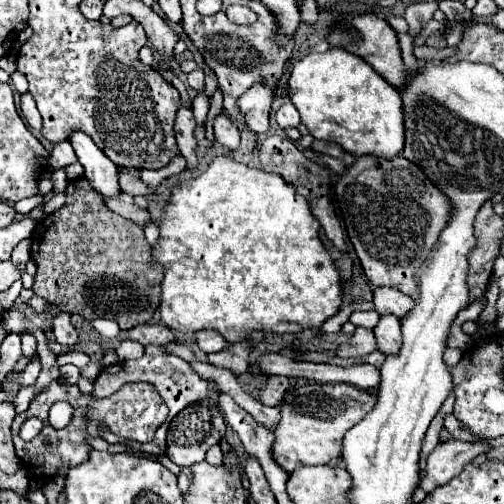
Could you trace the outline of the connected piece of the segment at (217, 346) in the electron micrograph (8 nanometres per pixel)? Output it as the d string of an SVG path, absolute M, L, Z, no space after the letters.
M199 331L195 333L195 341L199 349L203 349L205 353L219 353L221 349L227 347L227 341L215 331Z

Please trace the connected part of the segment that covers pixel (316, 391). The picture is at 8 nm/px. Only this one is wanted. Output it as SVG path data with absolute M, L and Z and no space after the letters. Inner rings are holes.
M309 383L301 389L295 389L291 399L293 401L289 401L287 395L279 405L283 417L275 427L275 445L273 445L275 461L287 471L295 471L303 465L327 465L331 459L339 459L343 449L341 447L343 435L375 407L373 393L355 389L353 385L347 383L337 385ZM305 399L309 399L307 401L309 405L305 405Z

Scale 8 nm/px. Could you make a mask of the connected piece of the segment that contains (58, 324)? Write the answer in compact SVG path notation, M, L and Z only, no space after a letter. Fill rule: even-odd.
M59 313L53 319L53 333L57 343L61 345L75 345L79 341L75 327L71 327L71 315L65 315L65 313Z

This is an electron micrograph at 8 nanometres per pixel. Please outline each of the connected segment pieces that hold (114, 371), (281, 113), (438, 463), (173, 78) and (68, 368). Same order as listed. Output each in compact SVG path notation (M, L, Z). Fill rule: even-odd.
M145 347L145 355L141 359L135 359L135 361L119 361L115 365L109 365L105 367L97 381L95 381L95 389L93 389L93 397L109 397L113 395L115 391L119 391L125 383L133 383L133 381L147 381L151 385L155 385L155 389L159 391L159 395L163 397L165 405L169 407L169 417L159 429L157 429L157 435L153 441L147 441L147 443L137 443L137 449L145 451L145 453L151 453L151 455L159 455L159 453L165 453L166 451L166 437L169 429L169 423L171 419L181 411L185 409L187 405L207 397L207 381L191 367L191 363L183 361L181 357L177 355L171 355L165 347Z
M287 101L285 105L281 105L281 109L277 111L275 119L277 119L277 123L279 123L281 129L285 129L285 127L297 127L301 123L299 111L295 109L295 105L291 101Z
M449 439L439 443L427 457L427 475L421 481L421 489L431 493L445 485L451 477L459 475L461 469L481 453L489 453L491 445L485 441L457 441Z
M160 71L160 73L169 83L171 83L179 91L181 103L191 108L192 105L184 83L172 71Z
M66 364L61 366L59 369L60 369L60 377L66 378L66 379L61 379L63 382L69 385L78 384L80 371L76 366L72 364Z

